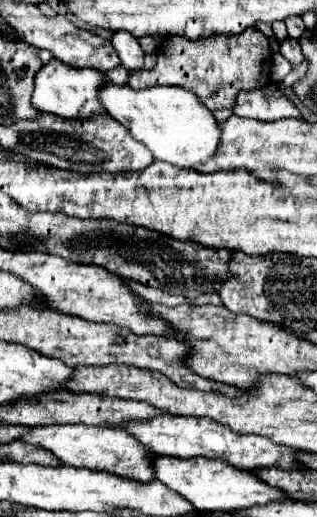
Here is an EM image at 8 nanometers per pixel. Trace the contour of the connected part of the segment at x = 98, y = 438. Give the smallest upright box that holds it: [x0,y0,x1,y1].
[19,425,153,481]

